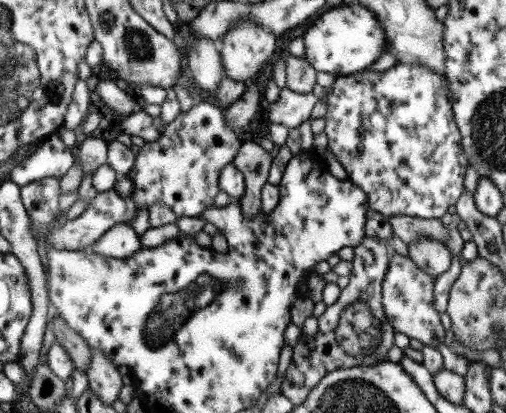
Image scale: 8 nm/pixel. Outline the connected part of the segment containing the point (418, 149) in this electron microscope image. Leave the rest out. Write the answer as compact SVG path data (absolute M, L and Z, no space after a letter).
M401 64L395 65L384 70L384 72L365 72L358 71L352 75L337 78L330 92L325 98L326 111L324 117L324 134L327 138L327 150L336 158L340 166L345 170L347 180L358 185L358 188L365 192L368 200L368 208L383 214L385 217L404 215L412 218L443 218L446 219L446 208L454 204L456 199L462 194L462 178L467 167L466 157L463 155L461 136L453 119L451 111L451 97L445 75L436 75L434 71L426 69L420 64Z

